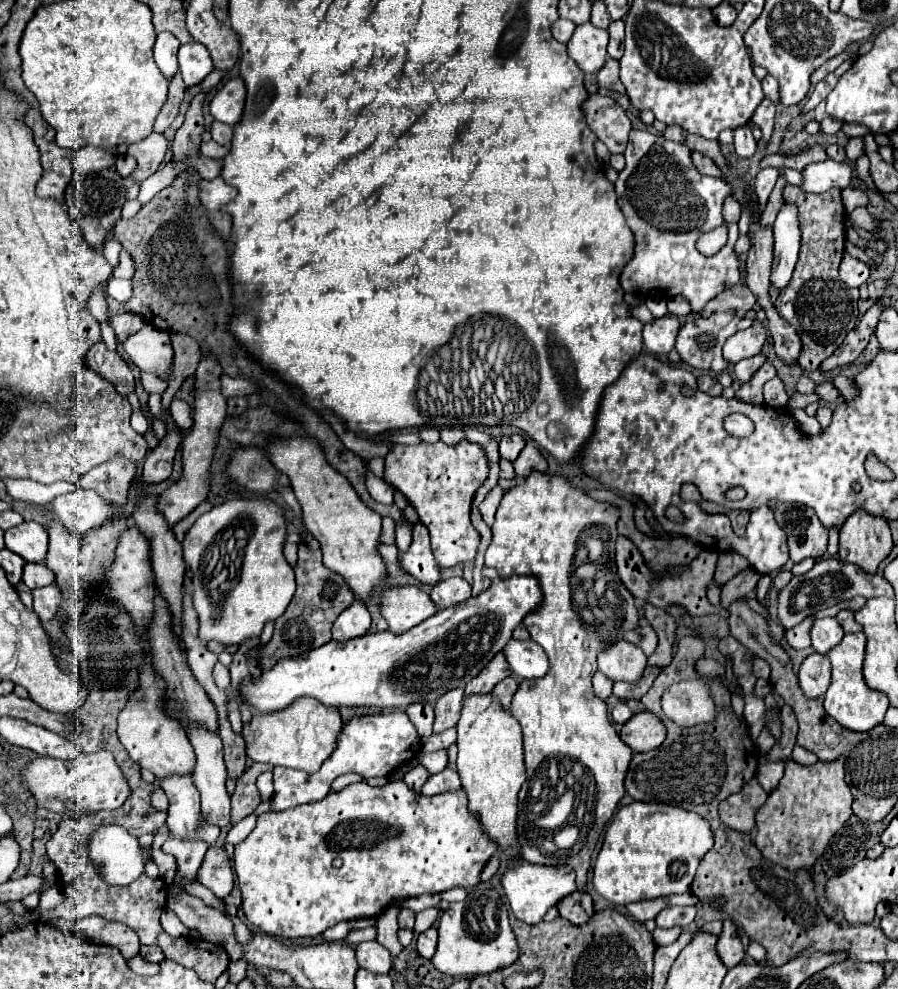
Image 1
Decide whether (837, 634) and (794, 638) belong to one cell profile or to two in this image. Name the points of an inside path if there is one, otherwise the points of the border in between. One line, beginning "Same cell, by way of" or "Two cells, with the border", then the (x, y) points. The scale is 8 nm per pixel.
Two cells, with the border (812, 647), (809, 631), (811, 628), (811, 623), (814, 621), (814, 618)

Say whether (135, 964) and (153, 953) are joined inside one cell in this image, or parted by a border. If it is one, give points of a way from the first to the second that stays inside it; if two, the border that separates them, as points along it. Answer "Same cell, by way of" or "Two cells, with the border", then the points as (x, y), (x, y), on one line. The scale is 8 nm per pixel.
Two cells, with the border (139, 954), (146, 962), (160, 964)

